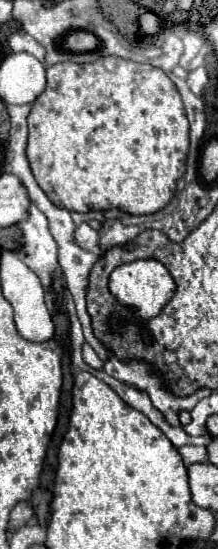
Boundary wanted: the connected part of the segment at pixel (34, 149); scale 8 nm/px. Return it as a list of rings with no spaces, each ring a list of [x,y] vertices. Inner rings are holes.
[[[101,57],[95,63],[57,63],[47,69],[47,87],[33,101],[27,117],[27,159],[37,185],[61,209],[87,213],[121,209],[131,215],[149,215],[163,209],[175,183],[185,173],[189,149],[189,121],[173,81],[149,63],[119,57]]]

